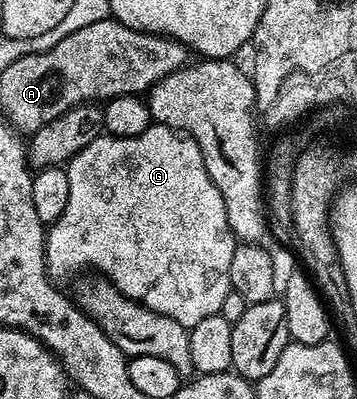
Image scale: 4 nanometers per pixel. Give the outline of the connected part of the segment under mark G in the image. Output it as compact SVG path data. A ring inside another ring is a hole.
M150 124L139 136L126 138L102 136L91 140L87 148L83 148L74 158L69 159L64 171L67 176L67 208L63 208L63 212L58 216L57 221L48 227L45 235L45 264L50 279L65 278L69 270L89 266L85 268L100 272L131 300L163 316L171 316L171 320L179 320L179 324L183 324L186 328L192 328L209 316L220 314L223 300L227 299L231 291L231 256L235 256L235 248L239 245L239 240L231 232L223 196L219 196L219 188L215 188L215 180L211 180L205 157L197 141L190 138L188 134L172 130L169 126Z

